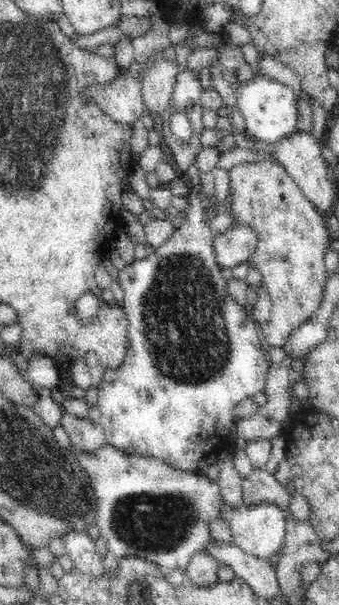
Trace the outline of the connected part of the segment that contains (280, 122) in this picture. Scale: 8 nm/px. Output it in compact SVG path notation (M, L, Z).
M255 75L252 81L237 83L235 93L235 107L245 118L246 130L251 133L253 139L258 142L276 143L283 137L291 135L297 129L298 106L297 94L291 86L282 84L271 78Z

